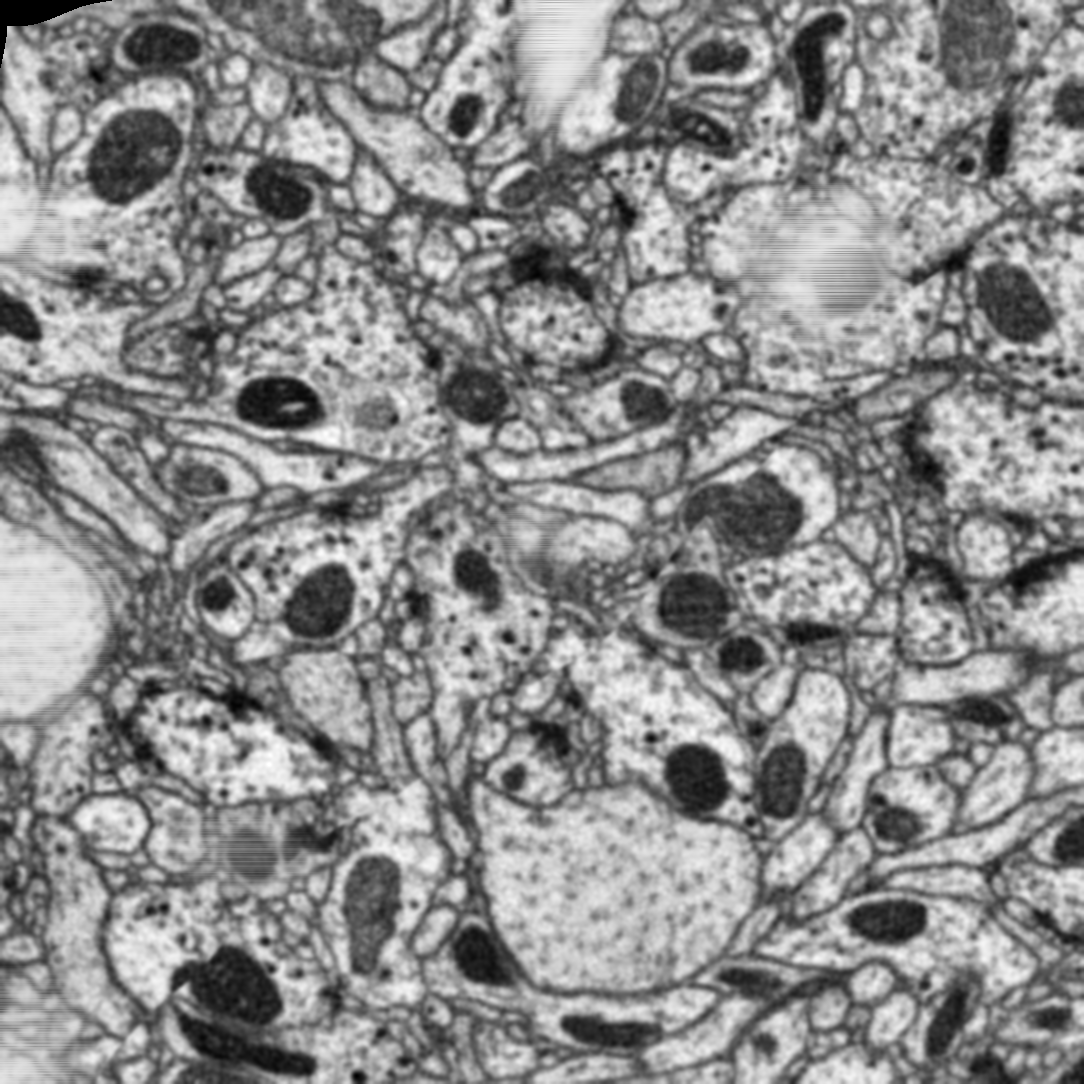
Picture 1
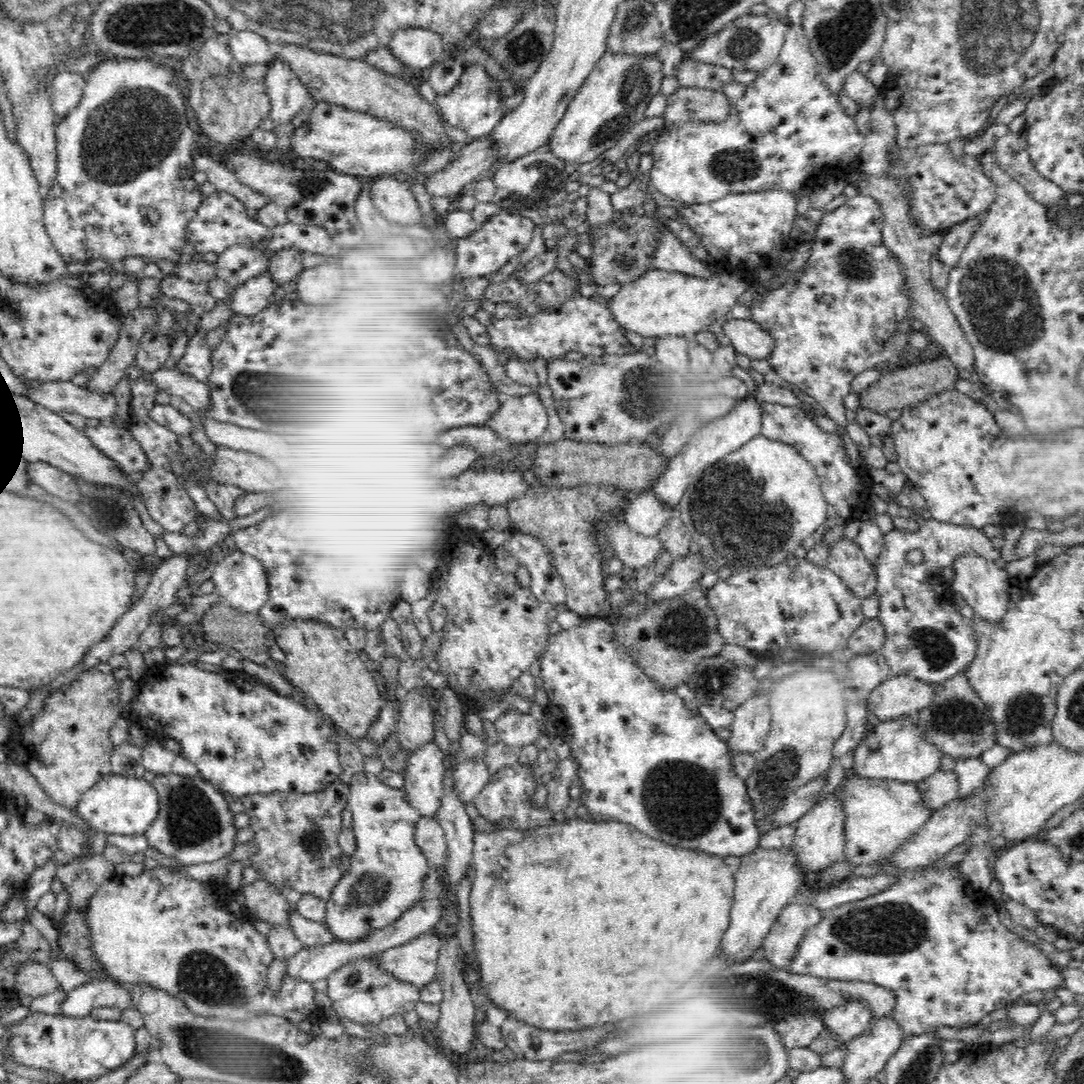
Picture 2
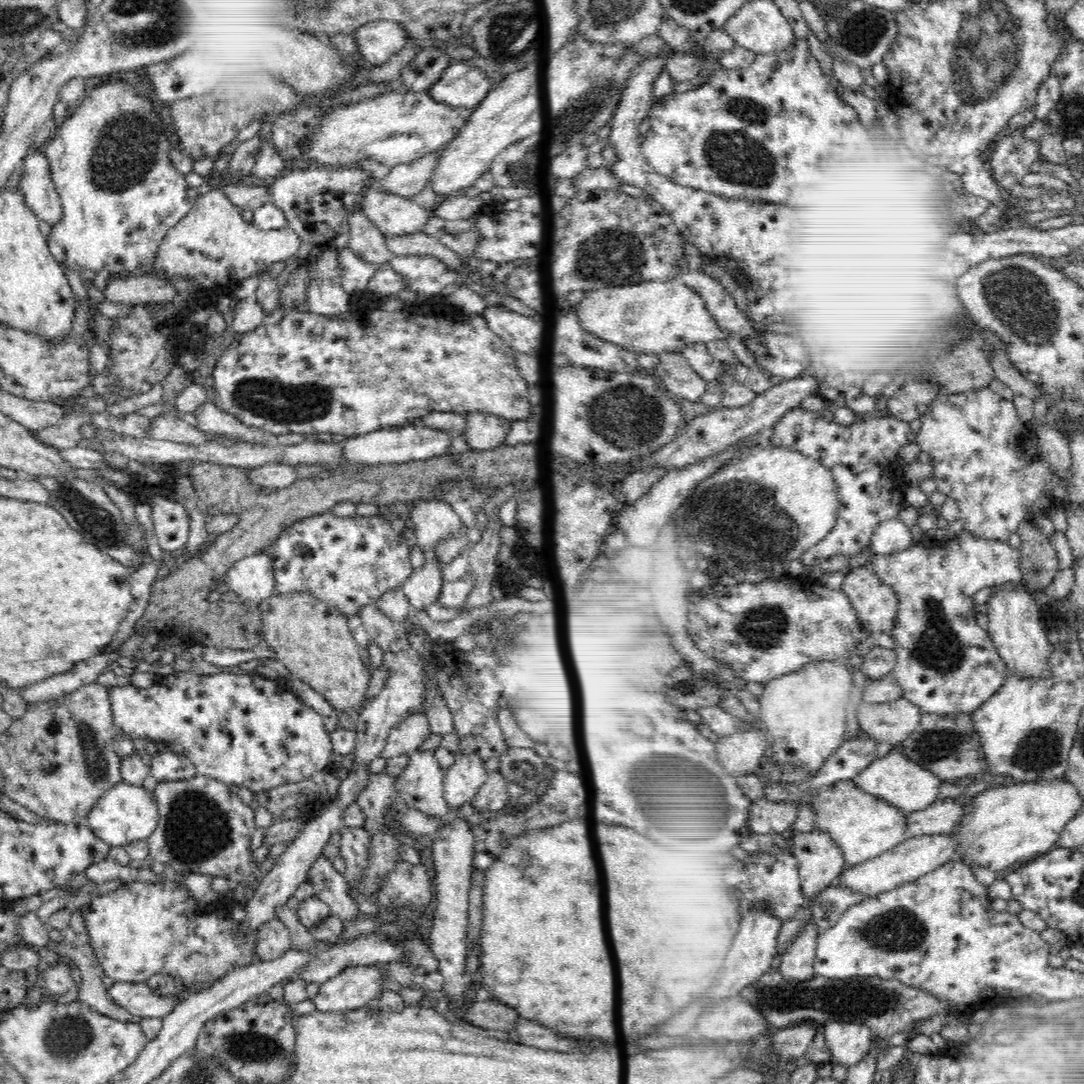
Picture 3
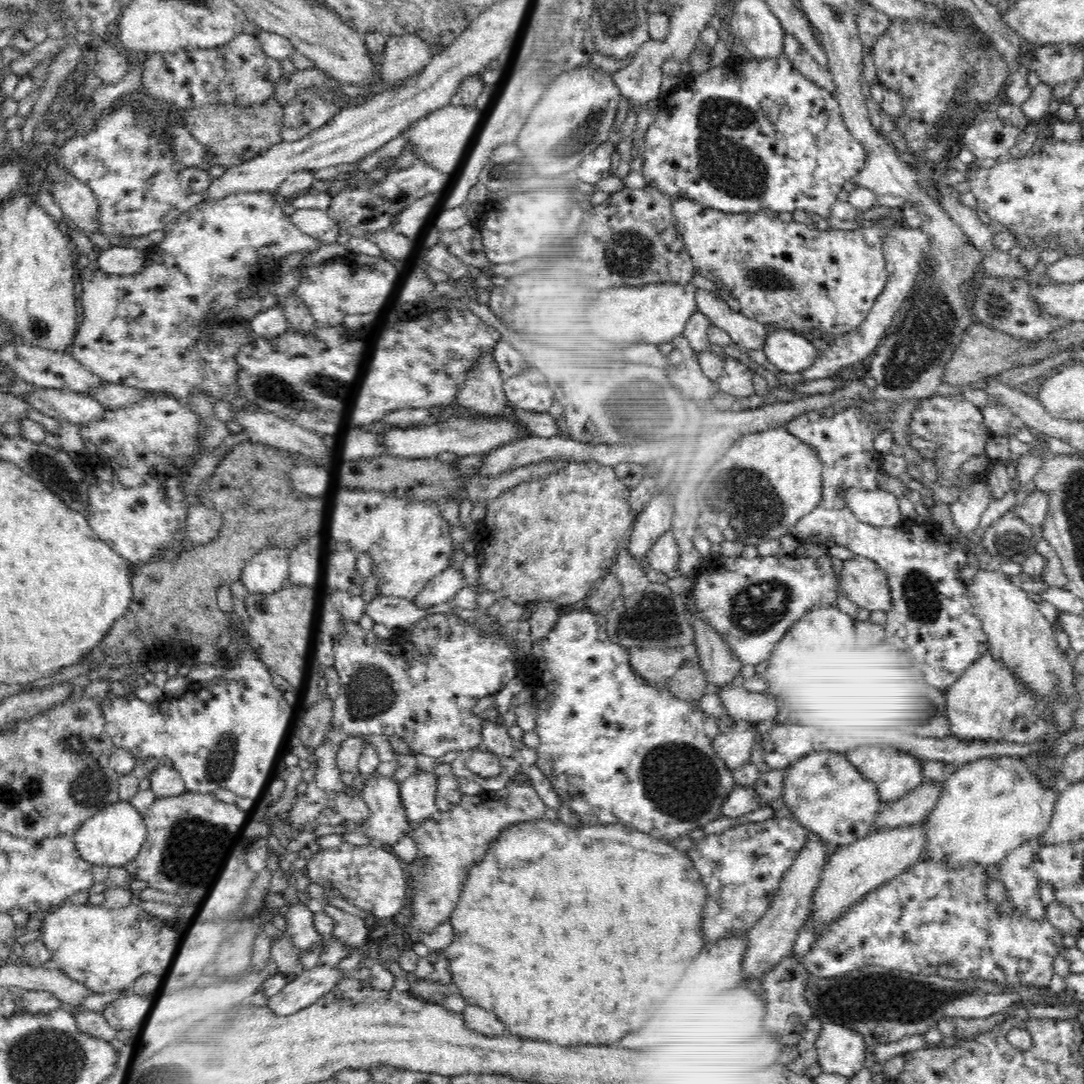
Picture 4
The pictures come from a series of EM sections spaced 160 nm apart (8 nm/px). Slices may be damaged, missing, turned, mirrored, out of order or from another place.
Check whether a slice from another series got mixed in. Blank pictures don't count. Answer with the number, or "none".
none

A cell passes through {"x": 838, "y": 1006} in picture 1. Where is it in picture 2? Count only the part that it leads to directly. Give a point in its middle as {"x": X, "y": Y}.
{"x": 798, "y": 1031}

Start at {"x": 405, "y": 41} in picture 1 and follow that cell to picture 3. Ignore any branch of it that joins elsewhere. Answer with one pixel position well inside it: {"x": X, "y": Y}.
{"x": 378, "y": 42}

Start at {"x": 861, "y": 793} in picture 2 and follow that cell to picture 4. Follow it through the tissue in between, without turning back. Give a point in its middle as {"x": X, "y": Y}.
{"x": 824, "y": 792}

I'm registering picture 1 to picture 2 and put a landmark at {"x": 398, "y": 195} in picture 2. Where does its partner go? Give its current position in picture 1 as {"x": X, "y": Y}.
{"x": 383, "y": 204}

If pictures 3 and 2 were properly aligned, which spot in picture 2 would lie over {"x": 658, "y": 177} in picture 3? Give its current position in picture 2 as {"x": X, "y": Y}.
{"x": 659, "y": 194}

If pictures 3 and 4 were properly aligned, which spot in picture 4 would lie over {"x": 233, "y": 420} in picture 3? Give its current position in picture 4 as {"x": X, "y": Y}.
{"x": 240, "y": 409}

